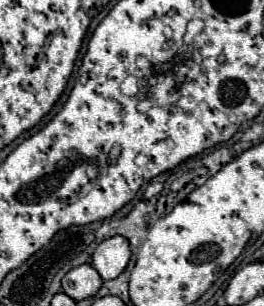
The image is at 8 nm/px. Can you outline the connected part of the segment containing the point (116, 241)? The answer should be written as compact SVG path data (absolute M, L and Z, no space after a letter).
M113 236L113 238L103 240L95 248L93 266L101 274L103 280L113 280L125 270L129 256L131 256L129 240L123 236Z

